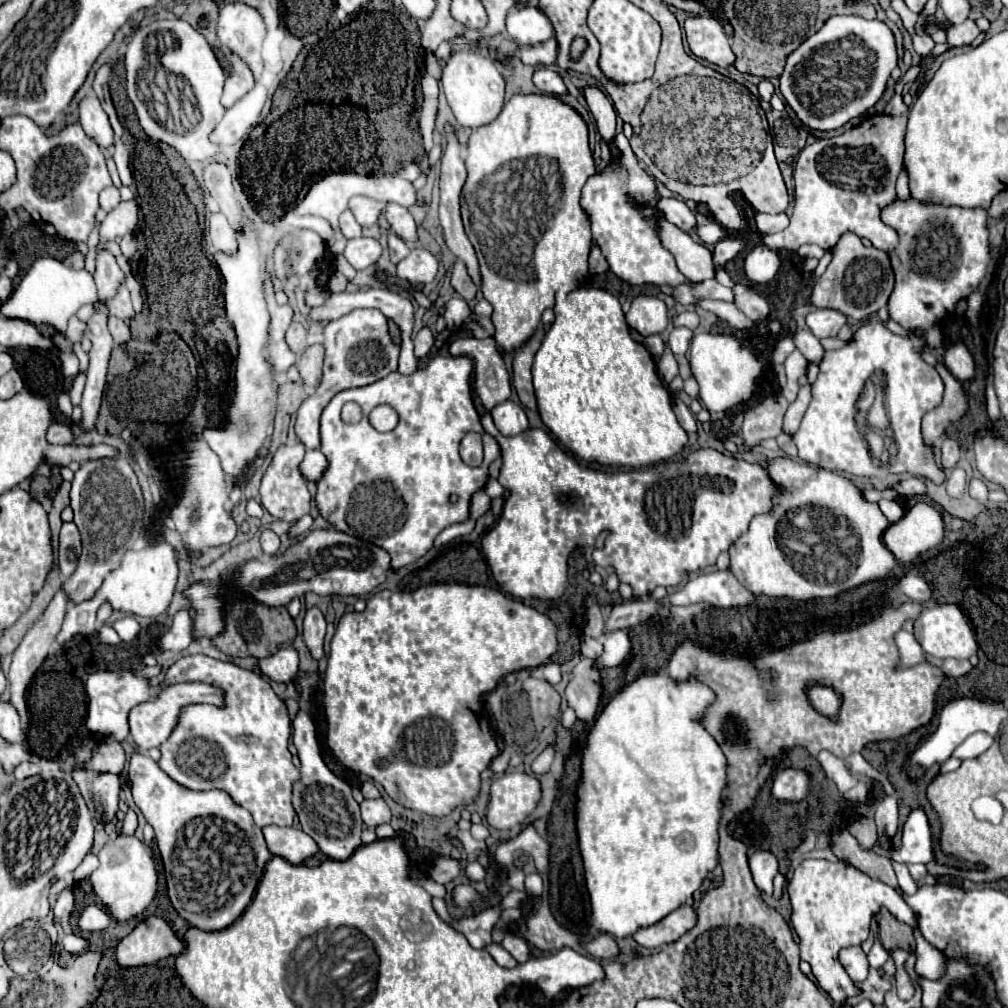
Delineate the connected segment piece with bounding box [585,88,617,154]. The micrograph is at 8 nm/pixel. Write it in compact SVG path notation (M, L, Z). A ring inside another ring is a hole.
M585 88L585 100L589 104L589 110L591 110L595 122L597 122L599 134L603 136L603 140L607 140L611 152L617 154L615 148L613 148L613 134L615 134L617 114L615 114L615 108L613 108L611 100L599 88Z

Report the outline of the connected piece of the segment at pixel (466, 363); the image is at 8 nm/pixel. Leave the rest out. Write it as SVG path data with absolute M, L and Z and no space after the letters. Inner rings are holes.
M435 356L427 364L427 368L421 368L411 376L403 376L399 372L393 372L375 384L339 392L337 396L333 396L333 400L325 406L325 410L321 414L321 452L327 456L329 468L317 486L317 496L315 496L317 510L335 530L351 534L355 538L369 540L375 546L387 550L391 556L393 568L403 568L403 566L419 560L421 556L425 556L429 552L429 548L433 546L433 540L437 538L437 534L443 528L447 528L451 524L465 522L469 518L471 494L475 494L475 490L481 490L485 486L485 482L489 478L489 472L487 472L489 464L501 456L499 444L495 442L493 436L489 436L483 430L483 426L479 422L479 414L473 406L471 384L469 384L471 370L473 370L473 362L467 356L457 356L457 358ZM347 400L353 400L363 408L361 422L345 424L341 420L341 408ZM379 404L389 404L399 414L399 424L395 430L391 430L393 434L381 434L369 424L369 412ZM467 432L479 432L483 436L485 460L477 468L467 466L459 458L459 452L457 452L457 446ZM341 446L365 446L365 448L359 448L359 454L351 456L349 464L343 464L345 466L343 474L341 474ZM379 480L389 482L393 486L391 490L401 494L403 502L393 502L393 496L383 496L383 494L379 498L375 496L373 500L361 500L361 502L353 500L351 502L351 494L355 492L355 488L359 484L373 484ZM451 494L457 494L457 498L459 498L455 504L449 500Z

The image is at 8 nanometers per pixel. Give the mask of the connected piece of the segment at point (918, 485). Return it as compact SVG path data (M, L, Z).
M909 478L909 480L899 482L895 488L903 496L917 496L917 494L925 494L927 492L927 482L923 478Z

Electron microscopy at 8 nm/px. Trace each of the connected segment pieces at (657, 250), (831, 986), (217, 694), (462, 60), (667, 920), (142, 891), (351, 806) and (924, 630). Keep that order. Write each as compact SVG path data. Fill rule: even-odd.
M623 132L615 134L615 148L619 150L619 156L611 158L609 166L593 174L583 186L581 194L581 206L591 222L593 238L601 248L611 272L631 286L667 284L675 288L681 284L691 284L677 270L673 254L661 246L657 220L663 216L663 212L657 206L659 194L655 178L639 164Z
M803 860L801 866L793 872L793 878L787 886L791 898L791 926L799 938L801 960L807 960L813 968L819 986L835 1000L845 1002L851 996L861 994L853 984L845 968L837 960L837 952L847 946L859 946L869 936L869 924L875 912L881 906L889 908L899 920L909 926L917 926L913 910L905 904L903 896L891 886L869 878L855 866L847 862L829 862L829 860Z
M181 682L181 684L161 688L159 696L155 696L143 704L137 704L129 714L129 726L131 726L131 736L133 736L135 746L143 752L147 752L153 746L161 746L171 736L173 728L177 726L177 718L179 718L183 706L189 706L189 704L225 706L225 694L217 686L211 686L205 682Z
M457 52L449 58L445 70L443 70L443 90L447 96L447 102L457 118L457 122L463 128L479 128L485 124L491 124L501 108L503 108L503 94L505 94L505 80L499 74L495 62L487 56L481 56L477 52Z
M683 904L681 908L659 920L655 926L641 928L639 932L635 932L635 940L643 948L657 948L661 944L679 940L685 932L689 932L695 926L695 922L697 922L697 912L693 910L693 906Z
M119 836L113 842L107 842L99 852L99 868L89 880L103 908L119 922L139 916L153 902L157 892L157 872L153 858L135 836Z
M299 712L293 720L293 744L301 760L299 780L293 784L293 808L305 834L309 834L319 850L331 860L347 860L361 846L363 820L359 804L351 796L351 786L337 778L321 758L315 726L305 712Z
M937 604L937 606L929 606L925 608L919 618L915 618L913 622L913 634L915 640L921 644L921 648L939 660L945 658L971 658L973 654L977 654L977 640L975 634L965 618L965 614L955 606L955 604Z

